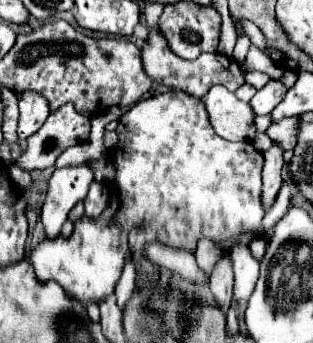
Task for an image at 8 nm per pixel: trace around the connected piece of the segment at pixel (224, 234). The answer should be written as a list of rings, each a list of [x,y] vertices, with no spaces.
[[[178,90],[150,96],[134,104],[120,118],[116,132],[120,140],[112,150],[108,150],[108,158],[116,166],[116,182],[112,186],[108,208],[96,220],[78,220],[70,238],[64,240],[58,236],[54,240],[44,240],[26,256],[34,266],[34,274],[40,282],[58,280],[60,286],[66,288],[66,292],[70,292],[82,306],[98,302],[102,296],[110,296],[128,260],[138,266],[138,288],[144,288],[148,282],[168,278],[168,272],[150,264],[142,254],[142,250],[152,242],[162,242],[172,248],[194,252],[200,238],[210,238],[216,242],[232,240],[242,232],[258,228],[264,218],[260,204],[264,156],[246,140],[226,142],[220,138],[214,128],[210,128],[206,108],[200,100],[194,100]]]

